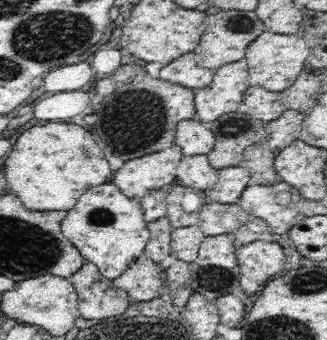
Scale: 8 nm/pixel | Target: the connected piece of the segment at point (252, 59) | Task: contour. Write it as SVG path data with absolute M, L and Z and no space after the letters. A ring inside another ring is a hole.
M264 31L246 49L245 60L249 71L251 86L261 86L270 92L282 92L292 86L305 67L310 46L299 34L276 34Z

